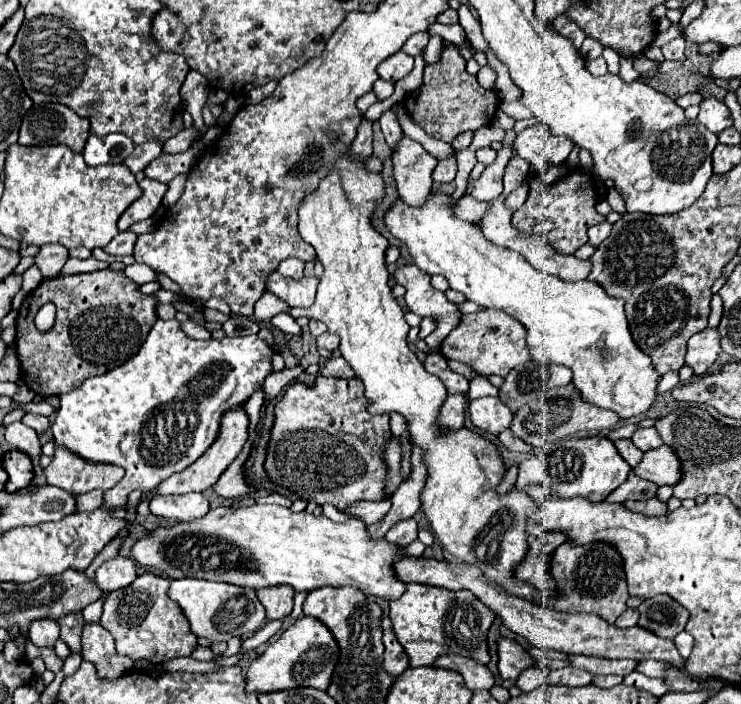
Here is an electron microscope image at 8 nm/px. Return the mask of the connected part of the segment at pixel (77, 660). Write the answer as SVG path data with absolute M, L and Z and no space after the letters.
M73 653L73 655L69 655L67 659L65 659L65 665L63 665L63 673L65 673L65 677L69 677L69 675L73 675L77 669L79 669L79 665L81 665L81 655L79 653Z

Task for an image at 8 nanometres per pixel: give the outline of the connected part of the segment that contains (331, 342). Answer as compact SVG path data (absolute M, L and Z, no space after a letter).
M323 333L321 337L317 337L317 347L325 347L325 349L329 349L329 351L337 351L339 339L337 339L337 335L333 335L333 333Z

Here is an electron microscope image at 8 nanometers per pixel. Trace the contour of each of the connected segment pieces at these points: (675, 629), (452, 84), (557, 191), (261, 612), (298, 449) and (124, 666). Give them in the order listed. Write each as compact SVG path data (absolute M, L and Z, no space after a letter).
M655 595L639 605L639 625L661 637L673 639L685 629L687 611L669 595Z
M445 43L439 59L431 65L425 65L423 69L423 87L413 91L403 103L407 113L413 117L413 121L429 135L435 139L443 139L451 143L455 135L467 128L480 128L487 125L493 119L499 97L495 91L487 91L479 85L477 77L469 75L465 71L465 59L461 57L461 51L453 43Z
M573 171L567 177L545 187L539 175L529 181L529 197L519 211L515 211L511 223L523 233L541 233L541 237L563 255L573 255L581 245L587 243L587 229L603 223L605 217L597 213L597 189L595 175L587 171Z
M183 577L171 581L169 597L183 609L185 617L191 623L191 631L197 637L207 637L209 641L229 641L235 635L247 635L261 629L265 621L265 609L257 599L257 591L249 587Z
M319 375L311 387L295 379L273 413L275 421L263 465L269 481L297 493L303 501L331 503L343 513L357 501L387 497L385 443L391 439L389 415L367 415L363 387L357 377L327 379Z
M85 623L81 643L83 659L91 661L97 667L97 673L105 679L117 679L133 669L133 661L129 657L117 655L115 641L101 623Z

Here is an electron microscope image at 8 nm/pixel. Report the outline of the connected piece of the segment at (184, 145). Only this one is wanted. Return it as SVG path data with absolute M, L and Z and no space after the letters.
M183 129L177 137L173 139L167 139L165 143L165 153L177 153L177 151L187 151L189 145L195 143L195 139L199 137L199 131L197 129Z

